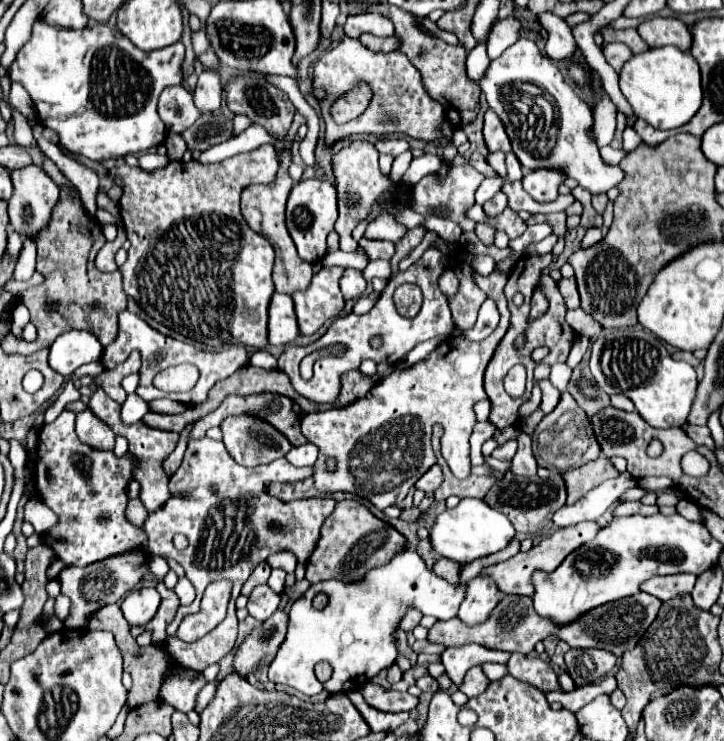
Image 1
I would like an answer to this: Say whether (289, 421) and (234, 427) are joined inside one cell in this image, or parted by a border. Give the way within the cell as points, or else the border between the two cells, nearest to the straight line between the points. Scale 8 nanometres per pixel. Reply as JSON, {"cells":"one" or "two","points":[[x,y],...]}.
{"cells":"two","points":[[220,427],[229,416],[253,416],[254,419],[264,420],[267,424],[270,424],[270,427],[281,432],[283,436],[290,440],[292,447]]}

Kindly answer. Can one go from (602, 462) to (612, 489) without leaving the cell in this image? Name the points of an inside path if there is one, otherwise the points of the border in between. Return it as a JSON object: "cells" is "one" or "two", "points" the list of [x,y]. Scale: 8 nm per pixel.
{"cells":"two","points":[[566,503],[574,504],[581,496],[590,492],[593,488],[600,486],[607,480],[617,478],[620,474]]}

